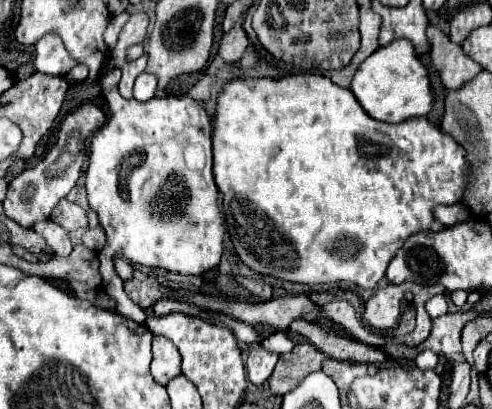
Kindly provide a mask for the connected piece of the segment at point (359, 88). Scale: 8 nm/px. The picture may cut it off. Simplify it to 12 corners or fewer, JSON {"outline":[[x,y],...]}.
{"outline":[[406,39],[378,47],[350,91],[370,117],[426,117],[428,71]]}

